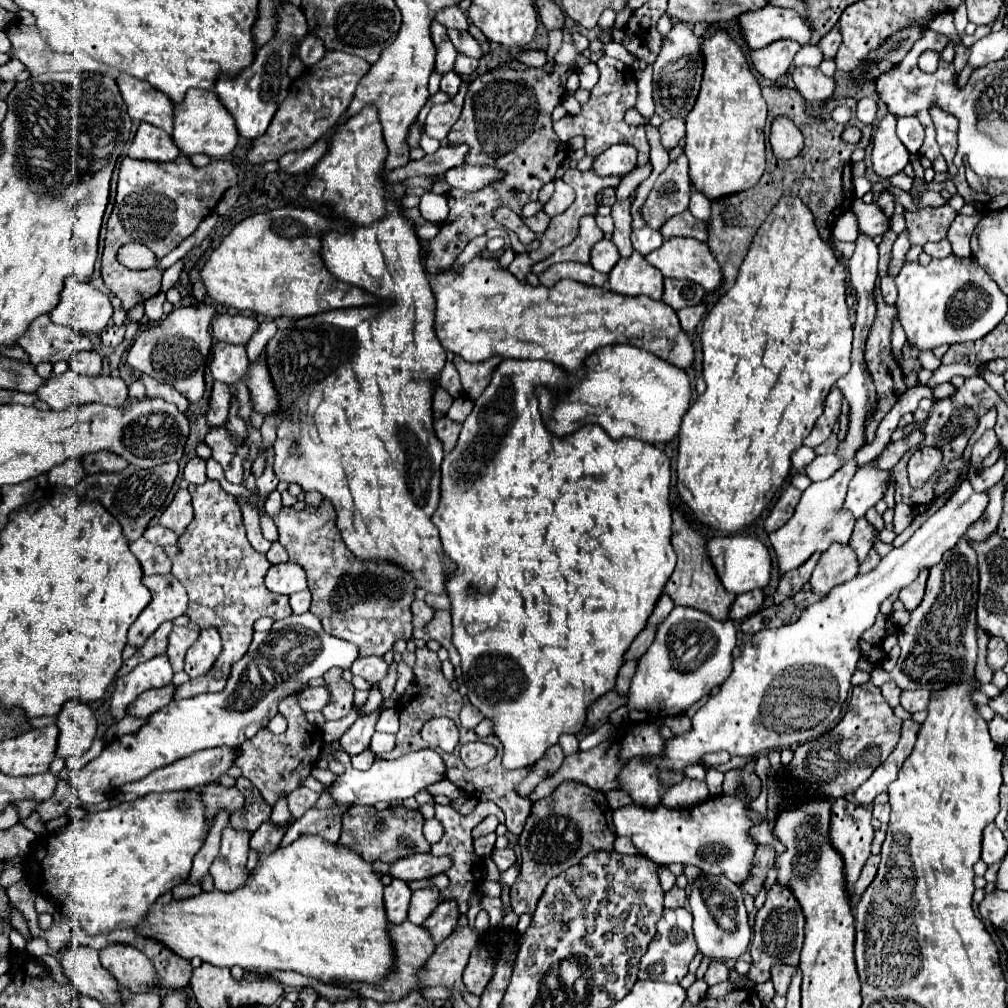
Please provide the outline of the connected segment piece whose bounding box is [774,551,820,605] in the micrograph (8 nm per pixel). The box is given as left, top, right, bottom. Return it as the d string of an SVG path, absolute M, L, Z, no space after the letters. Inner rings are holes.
M816 551L816 555L812 555L800 569L788 571L788 573L780 579L780 583L778 583L778 587L776 587L776 593L774 593L774 603L776 603L776 605L782 603L784 599L792 597L794 593L798 593L798 591L810 581L810 575L812 575L818 559L820 559L820 553Z

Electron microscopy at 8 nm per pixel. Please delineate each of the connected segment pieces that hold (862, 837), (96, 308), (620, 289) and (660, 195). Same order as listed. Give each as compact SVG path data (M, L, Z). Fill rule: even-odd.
M836 799L832 803L832 823L830 823L830 843L832 847L836 847L836 851L840 853L840 857L844 859L844 873L846 873L846 887L848 887L848 899L852 903L852 907L856 905L856 893L854 893L854 885L856 879L866 863L866 859L872 855L870 853L870 845L874 839L874 827L870 825L872 821L872 811L866 807L860 807L848 799Z
M68 277L68 279L64 279L64 291L60 295L60 303L52 309L50 319L52 319L52 323L72 327L74 331L100 333L110 323L112 311L114 309L110 305L110 299L108 299L106 293L98 291L92 283L80 283L74 277Z
M632 253L628 259L620 259L608 273L608 287L622 295L646 295L662 299L662 273L650 267L640 253Z
M682 153L672 161L656 179L652 191L648 193L644 205L640 207L642 219L648 227L658 229L664 221L680 211L688 209L690 201L690 177L688 177L688 159Z

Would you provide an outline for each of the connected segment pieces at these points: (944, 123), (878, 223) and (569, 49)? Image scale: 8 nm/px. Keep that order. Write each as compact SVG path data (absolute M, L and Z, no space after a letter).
M932 107L930 115L932 115L932 121L934 121L934 125L936 125L936 141L938 141L940 151L947 161L948 169L950 169L948 173L936 173L934 181L938 181L938 183L940 183L940 181L950 179L950 177L958 171L954 163L952 163L954 153L956 153L958 119L956 119L954 115L950 115L950 113L944 113L944 111L942 111L942 109L938 109L938 107Z
M854 199L854 213L860 223L860 231L874 237L888 231L888 219L882 210L874 205L862 203L861 199Z
M562 29L564 31L564 41L562 41L562 47L554 53L554 63L558 65L566 65L566 63L574 63L578 69L584 67L586 63L590 63L586 57L578 57L576 51L574 51L574 45L572 45L572 37L570 37L570 31L568 29Z

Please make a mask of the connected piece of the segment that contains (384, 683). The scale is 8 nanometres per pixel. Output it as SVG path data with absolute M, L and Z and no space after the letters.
M392 661L392 663L388 665L388 673L386 673L386 677L380 681L380 689L382 689L382 695L384 695L384 699L392 695L392 691L394 691L394 685L396 685L396 663Z

